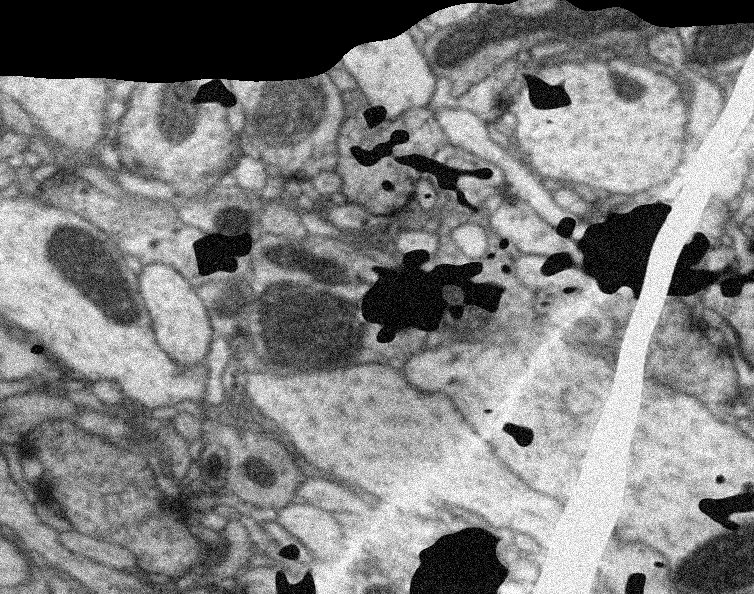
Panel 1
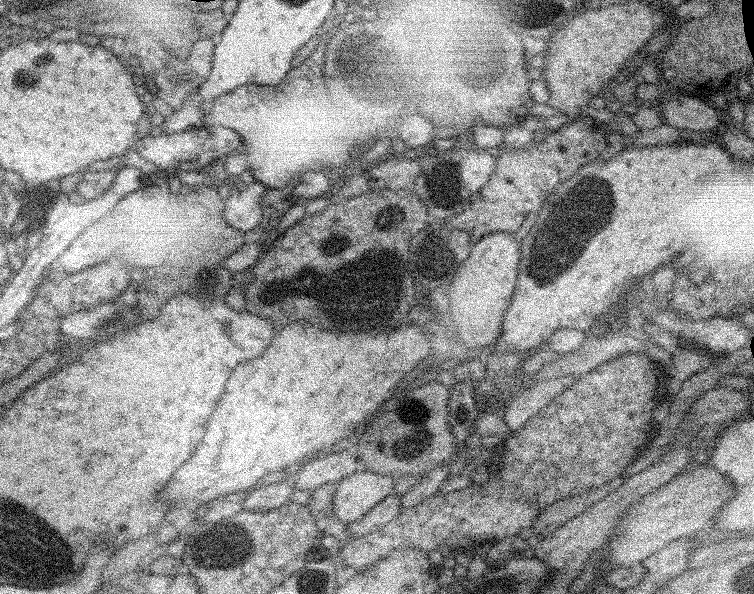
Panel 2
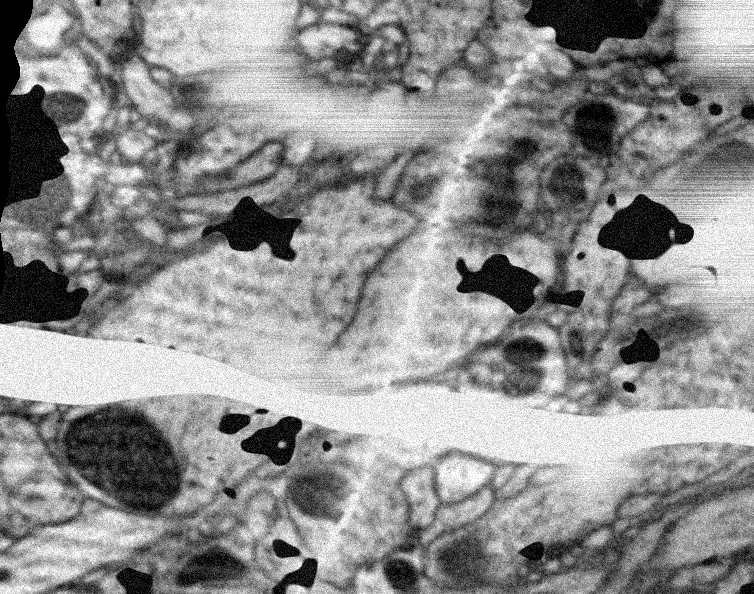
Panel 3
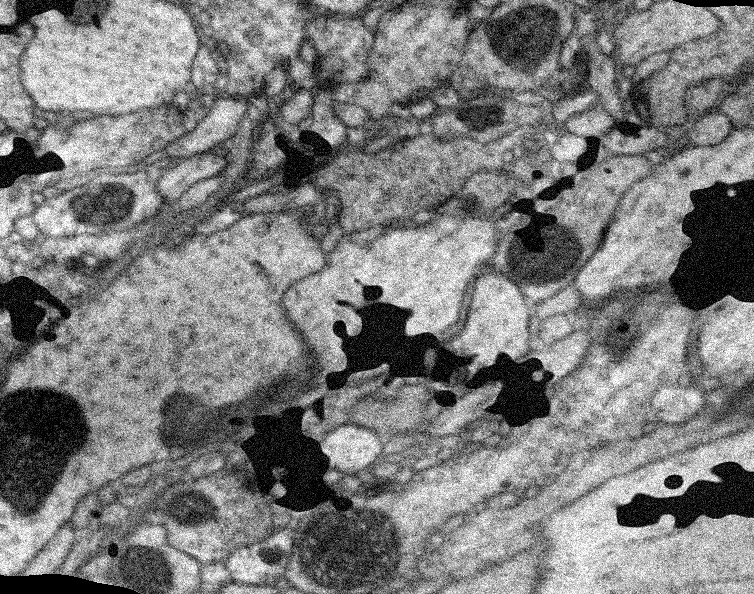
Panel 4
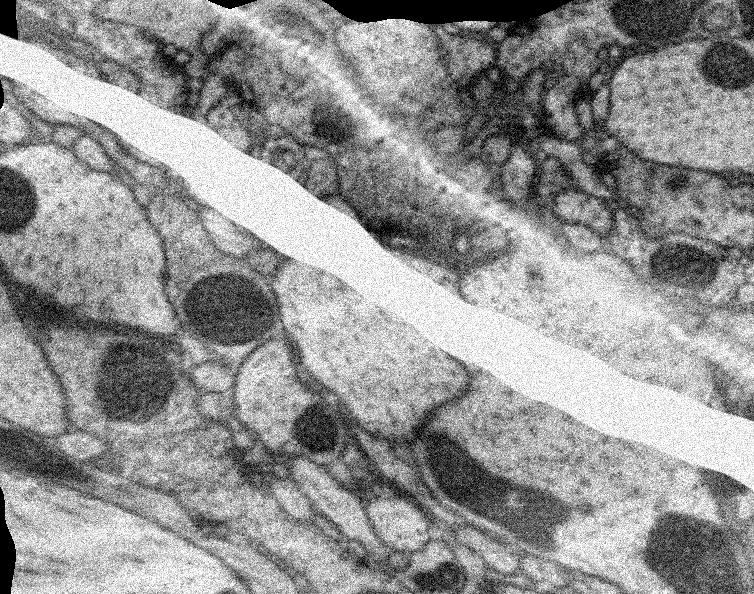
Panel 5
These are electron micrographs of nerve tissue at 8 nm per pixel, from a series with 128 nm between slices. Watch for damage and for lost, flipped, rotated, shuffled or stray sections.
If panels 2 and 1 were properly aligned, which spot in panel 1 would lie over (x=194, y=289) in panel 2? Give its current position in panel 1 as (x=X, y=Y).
(x=478, y=313)

